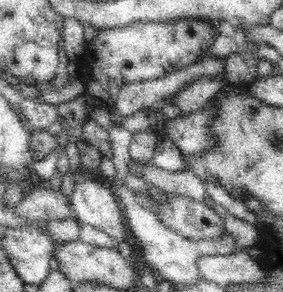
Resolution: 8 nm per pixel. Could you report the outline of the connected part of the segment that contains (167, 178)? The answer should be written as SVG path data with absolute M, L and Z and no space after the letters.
M130 160L130 174L138 176L144 182L150 182L162 191L181 194L192 200L203 202L210 200L205 182L201 181L192 171L168 172L157 168L152 162L136 163Z

